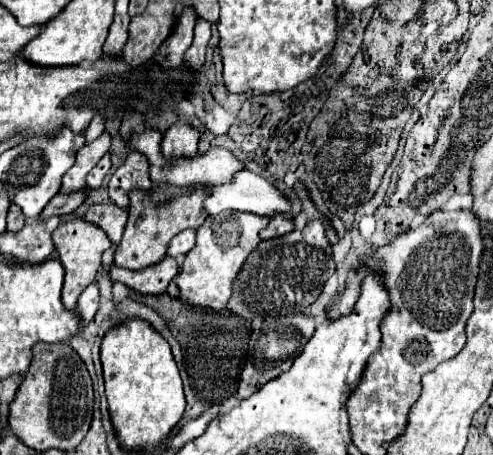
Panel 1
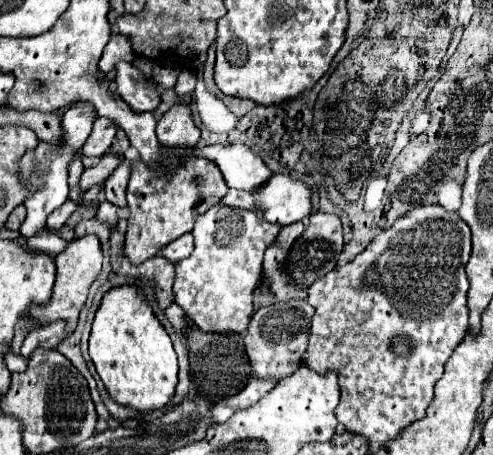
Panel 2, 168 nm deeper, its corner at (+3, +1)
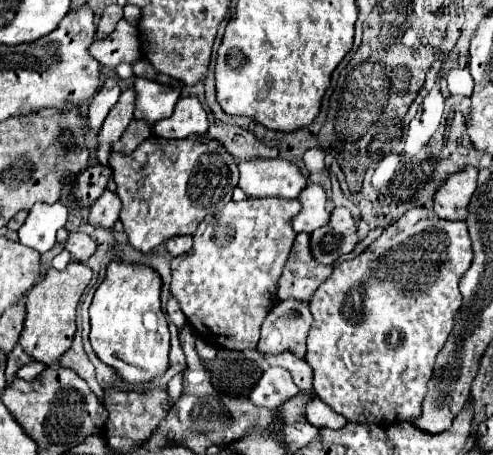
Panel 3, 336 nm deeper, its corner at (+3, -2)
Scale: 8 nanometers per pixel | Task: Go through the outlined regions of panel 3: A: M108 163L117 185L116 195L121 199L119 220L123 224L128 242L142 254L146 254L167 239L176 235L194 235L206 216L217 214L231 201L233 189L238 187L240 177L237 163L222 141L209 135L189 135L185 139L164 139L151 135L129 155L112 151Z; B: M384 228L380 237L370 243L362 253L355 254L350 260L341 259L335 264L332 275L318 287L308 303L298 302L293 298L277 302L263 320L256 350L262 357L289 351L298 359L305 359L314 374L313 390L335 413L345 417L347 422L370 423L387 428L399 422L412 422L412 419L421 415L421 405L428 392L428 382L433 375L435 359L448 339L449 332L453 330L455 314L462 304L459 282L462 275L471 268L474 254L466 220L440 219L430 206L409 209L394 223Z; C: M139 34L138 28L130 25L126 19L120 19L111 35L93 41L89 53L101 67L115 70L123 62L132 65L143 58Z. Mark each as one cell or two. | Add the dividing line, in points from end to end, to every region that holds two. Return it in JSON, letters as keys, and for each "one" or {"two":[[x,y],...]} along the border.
{"A":"one","B":{"two":[[308,303],[312,320],[305,340],[304,358]]},"C":"one"}

